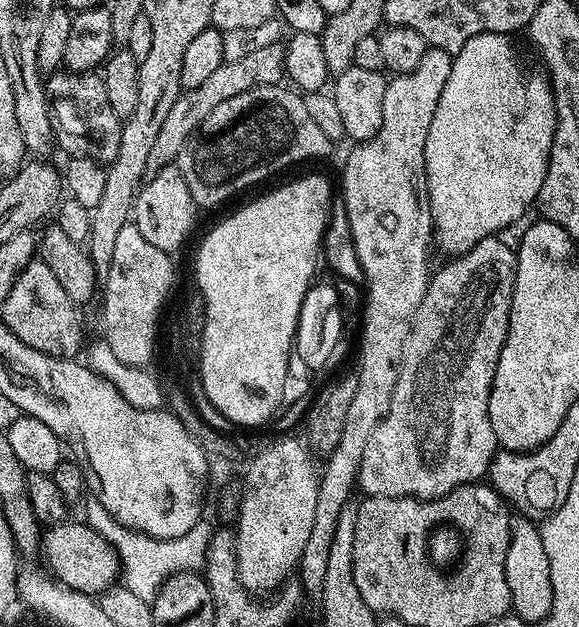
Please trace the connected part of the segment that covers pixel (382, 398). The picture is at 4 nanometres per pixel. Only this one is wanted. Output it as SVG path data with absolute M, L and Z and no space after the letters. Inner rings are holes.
M429 46L426 54L422 54L422 62L418 62L418 66L414 66L414 70L393 75L388 80L388 85L386 86L386 98L382 98L382 126L378 130L378 134L374 134L374 138L369 140L359 141L353 147L356 149L349 154L348 161L344 164L344 196L342 196L342 202L346 206L346 214L350 218L350 234L354 234L354 250L358 250L358 262L362 262L363 287L365 289L368 288L368 301L364 304L364 329L360 332L360 365L354 369L354 375L357 380L355 395L353 400L351 400L350 410L347 411L346 424L343 427L341 441L338 442L338 446L334 446L332 452L327 453L325 460L328 461L325 464L323 461L322 471L320 472L320 485L318 486L318 507L314 510L314 527L310 530L310 539L306 542L306 550L302 550L300 555L298 576L302 581L305 593L308 594L318 594L322 590L322 582L326 579L326 565L330 555L330 545L334 543L334 529L338 526L338 514L342 514L344 507L353 499L352 491L354 493L357 491L362 454L366 454L366 442L370 442L370 434L374 434L378 422L382 422L382 418L386 418L386 410L390 410L390 398L394 398L394 386L398 386L398 374L400 373L402 358L406 350L406 338L410 338L410 326L414 322L414 314L418 314L418 306L422 306L422 298L428 289L428 281L430 279L428 259L432 256L432 248L434 252L434 229L432 227L432 211L428 201L428 178L424 174L426 134L430 134L430 122L434 122L434 110L438 110L438 98L442 98L442 86L446 86L446 78L450 78L452 57L453 53L451 52Z

